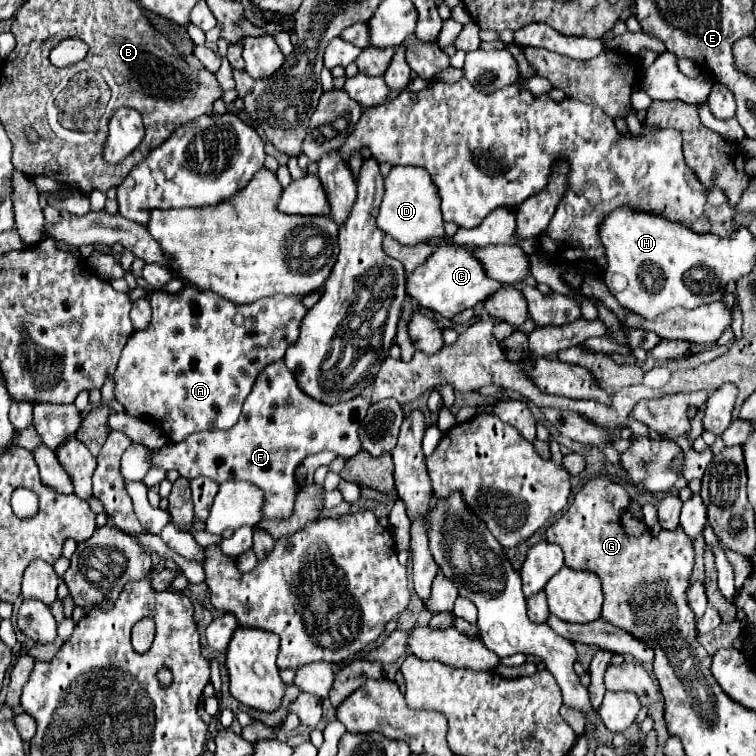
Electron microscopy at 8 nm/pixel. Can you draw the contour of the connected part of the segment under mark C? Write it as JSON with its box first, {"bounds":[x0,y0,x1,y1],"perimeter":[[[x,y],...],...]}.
{"bounds":[407,244,501,318],"perimeter":[[[441,244],[433,252],[433,256],[429,256],[429,260],[421,268],[417,268],[417,272],[407,276],[407,294],[415,302],[419,302],[419,306],[435,310],[445,318],[453,318],[465,308],[473,308],[477,302],[483,302],[499,288],[501,284],[487,276],[485,268],[473,256],[469,246],[459,246],[459,244],[457,246]]]}

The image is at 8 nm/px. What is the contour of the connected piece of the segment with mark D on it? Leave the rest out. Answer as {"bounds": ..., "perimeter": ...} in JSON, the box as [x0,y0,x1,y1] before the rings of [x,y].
{"bounds":[377,166,443,246],"perimeter":[[[393,166],[385,178],[385,196],[377,216],[377,226],[393,236],[397,242],[407,246],[429,244],[433,238],[443,238],[443,216],[441,216],[439,190],[433,184],[429,172],[419,166]]]}

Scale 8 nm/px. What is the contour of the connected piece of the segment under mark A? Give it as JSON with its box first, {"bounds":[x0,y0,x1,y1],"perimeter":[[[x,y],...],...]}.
{"bounds":[115,284,307,442],"perimeter":[[[191,284],[177,294],[153,292],[149,296],[153,318],[149,328],[133,332],[127,340],[117,370],[115,398],[135,418],[151,418],[161,424],[163,432],[173,442],[183,442],[193,432],[229,430],[237,424],[243,400],[249,396],[257,376],[273,362],[283,360],[285,350],[299,338],[301,320],[307,314],[303,296],[271,296],[257,304],[233,304],[211,292],[201,292]]]}

